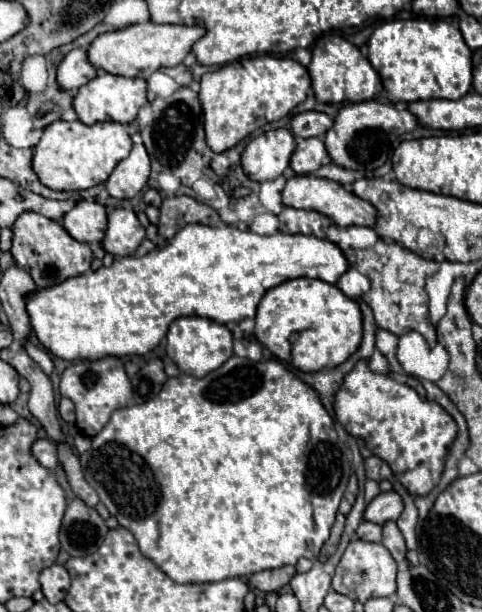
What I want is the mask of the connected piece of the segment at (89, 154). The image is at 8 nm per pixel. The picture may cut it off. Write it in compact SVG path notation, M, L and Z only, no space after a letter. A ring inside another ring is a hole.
M79 120L51 122L33 150L33 170L51 190L87 190L109 178L117 162L129 156L131 138L119 122L95 122L85 126Z

